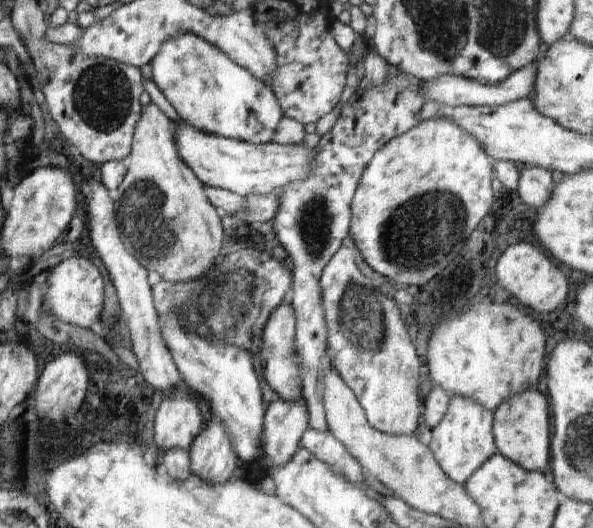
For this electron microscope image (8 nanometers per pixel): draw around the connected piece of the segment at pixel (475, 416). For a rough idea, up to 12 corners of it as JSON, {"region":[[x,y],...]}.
{"region":[[452,395],[428,447],[464,484],[498,452],[493,412]]}

